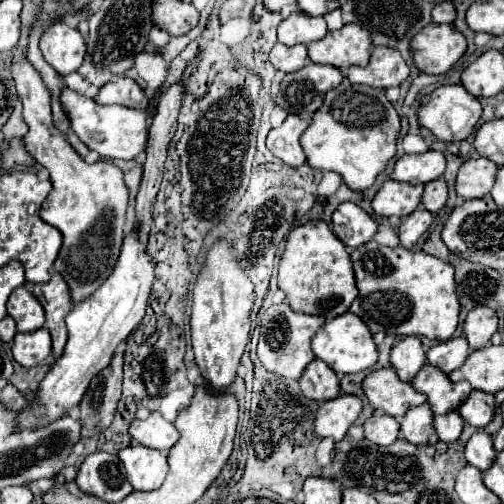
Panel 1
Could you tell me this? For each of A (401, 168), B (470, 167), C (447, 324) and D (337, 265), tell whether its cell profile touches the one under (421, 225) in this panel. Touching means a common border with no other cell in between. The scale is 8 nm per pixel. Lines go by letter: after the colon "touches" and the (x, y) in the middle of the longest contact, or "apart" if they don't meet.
A: apart
B: apart
C: touches (405, 248)
D: apart

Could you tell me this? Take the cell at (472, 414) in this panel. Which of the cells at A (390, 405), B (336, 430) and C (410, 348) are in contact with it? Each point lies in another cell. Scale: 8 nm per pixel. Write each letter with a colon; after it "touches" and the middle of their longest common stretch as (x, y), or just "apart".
A: apart
B: apart
C: apart

